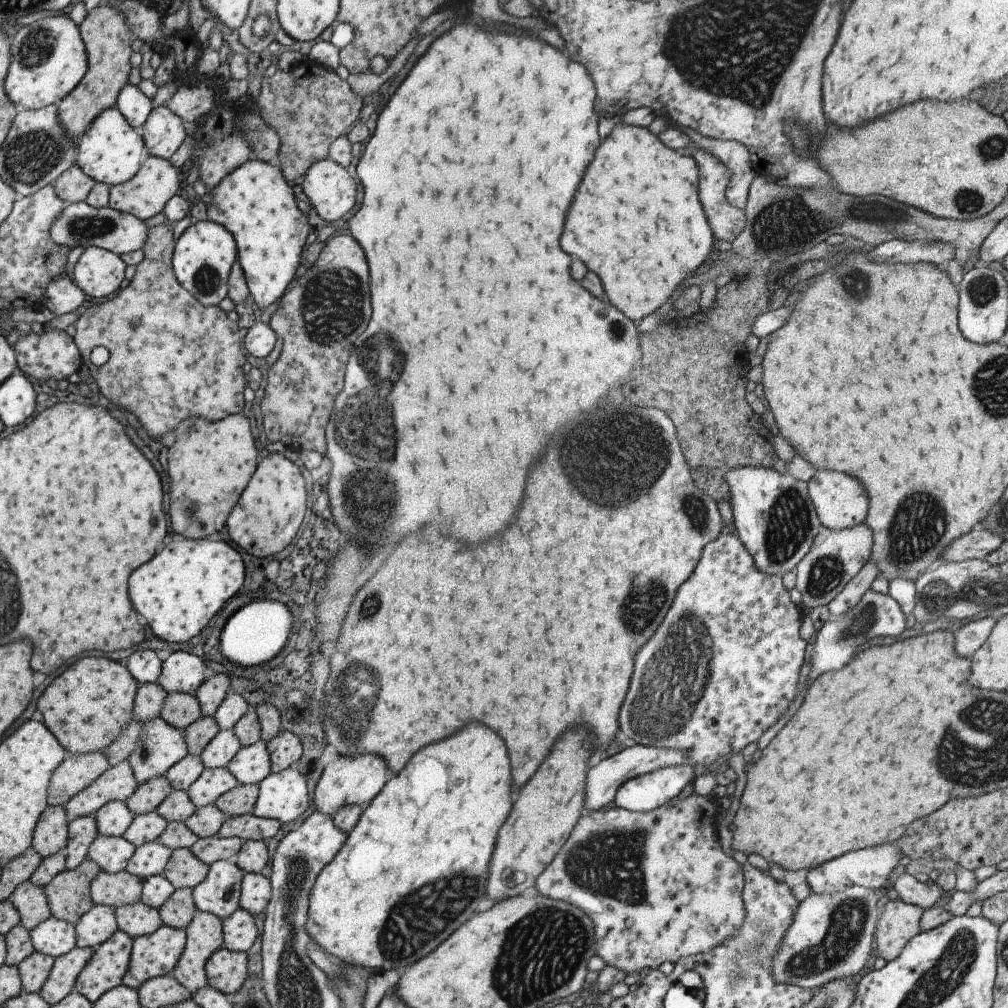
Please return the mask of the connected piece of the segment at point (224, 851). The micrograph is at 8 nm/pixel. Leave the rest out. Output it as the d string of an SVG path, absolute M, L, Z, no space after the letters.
M236 837L219 838L198 838L188 849L203 864L209 866L215 861L228 861L234 863L235 854L242 846L242 840Z

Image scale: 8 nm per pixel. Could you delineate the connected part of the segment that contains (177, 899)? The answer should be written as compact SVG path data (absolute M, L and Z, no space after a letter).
M174 889L158 911L163 925L185 930L197 911L193 904L192 889Z

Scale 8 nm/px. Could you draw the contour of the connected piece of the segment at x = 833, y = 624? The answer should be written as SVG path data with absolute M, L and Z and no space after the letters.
M870 589L863 593L860 601L838 618L830 618L815 635L811 670L805 682L810 682L819 675L839 670L846 662L851 661L859 648L867 647L873 636L891 636L895 638L905 629L906 615L888 594L874 593Z

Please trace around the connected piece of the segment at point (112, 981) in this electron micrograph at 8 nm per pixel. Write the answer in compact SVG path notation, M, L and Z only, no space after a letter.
M115 931L111 938L94 948L91 958L75 977L73 990L93 1004L103 993L121 985L128 967L132 938Z

